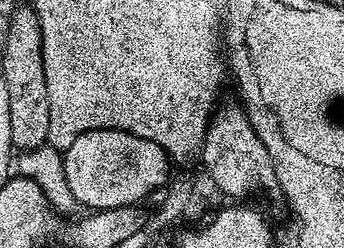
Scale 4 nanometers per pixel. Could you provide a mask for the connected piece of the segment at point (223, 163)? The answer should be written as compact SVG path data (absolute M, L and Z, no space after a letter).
M235 103L216 106L203 142L203 167L215 182L216 189L224 191L231 201L247 201L250 195L259 195L262 191L279 191L275 160L269 157L267 145L259 139L259 132L251 128L251 121L252 116L240 104L239 107Z

